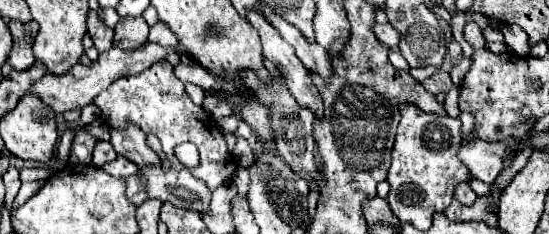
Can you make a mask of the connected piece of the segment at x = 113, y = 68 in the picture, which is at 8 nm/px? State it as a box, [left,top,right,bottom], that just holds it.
[26,42,172,112]

